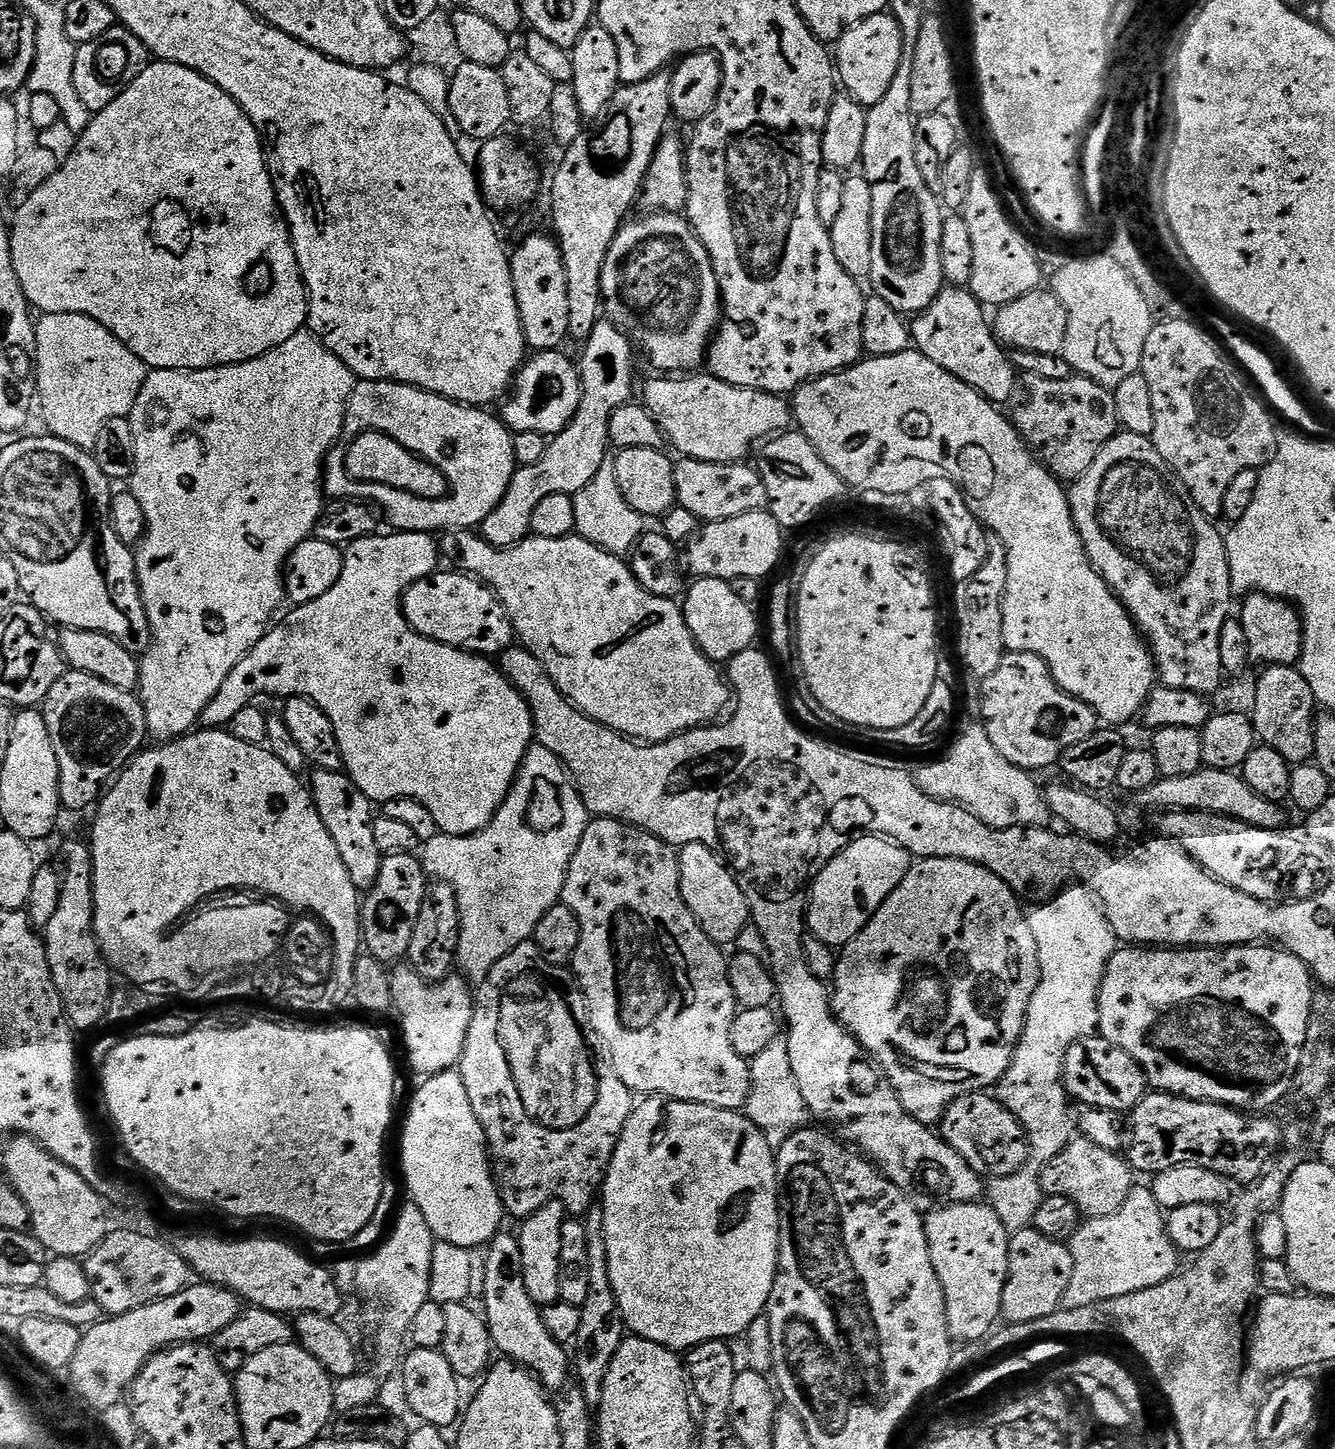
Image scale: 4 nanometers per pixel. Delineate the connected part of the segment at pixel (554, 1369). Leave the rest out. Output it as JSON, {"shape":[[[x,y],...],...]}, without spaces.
{"shape":[[[501,1230],[488,1241],[484,1257],[484,1295],[482,1315],[488,1321],[495,1351],[513,1364],[528,1369],[546,1390],[560,1390],[570,1380],[570,1356],[565,1345],[556,1341],[546,1330],[540,1317],[541,1305],[526,1294],[522,1282],[522,1250],[519,1239],[507,1230]]]}

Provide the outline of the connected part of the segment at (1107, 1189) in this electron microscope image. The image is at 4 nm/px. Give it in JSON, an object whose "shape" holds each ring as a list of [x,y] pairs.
{"shape":[[[1073,1138],[1050,1163],[1039,1169],[1038,1175],[1045,1196],[1070,1198],[1088,1218],[1114,1214],[1114,1210],[1126,1202],[1134,1186],[1134,1169],[1120,1152],[1102,1150],[1102,1146],[1083,1138]]]}

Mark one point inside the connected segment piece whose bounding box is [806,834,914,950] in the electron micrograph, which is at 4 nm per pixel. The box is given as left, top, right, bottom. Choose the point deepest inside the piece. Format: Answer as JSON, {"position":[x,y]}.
{"position":[844,896]}

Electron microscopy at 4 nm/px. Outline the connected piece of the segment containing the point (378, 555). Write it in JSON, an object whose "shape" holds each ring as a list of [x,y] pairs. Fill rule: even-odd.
{"shape":[[[402,532],[391,535],[377,534],[358,538],[358,542],[347,545],[343,549],[344,565],[338,582],[334,582],[334,586],[330,586],[330,590],[322,594],[322,598],[314,598],[314,602],[295,605],[291,609],[293,612],[285,618],[284,624],[277,623],[269,627],[267,634],[252,647],[250,654],[246,654],[246,658],[242,658],[242,662],[238,662],[238,666],[234,666],[234,670],[226,674],[226,682],[222,682],[222,690],[218,690],[210,706],[206,706],[206,710],[200,716],[200,724],[208,730],[223,729],[230,722],[230,718],[238,714],[238,710],[242,710],[257,699],[256,695],[280,696],[279,698],[307,696],[324,711],[326,718],[330,718],[344,759],[344,768],[358,786],[358,790],[362,790],[362,794],[366,794],[373,802],[383,802],[403,796],[414,798],[422,802],[422,806],[426,806],[430,814],[434,814],[434,822],[438,822],[443,835],[469,836],[481,832],[491,823],[507,798],[516,775],[520,773],[520,764],[534,744],[536,727],[532,721],[532,711],[526,698],[505,678],[503,672],[489,657],[478,656],[474,652],[464,652],[460,648],[452,648],[449,644],[440,644],[436,640],[420,636],[408,625],[404,617],[404,591],[415,580],[431,576],[437,571],[438,544],[427,532]]]}

